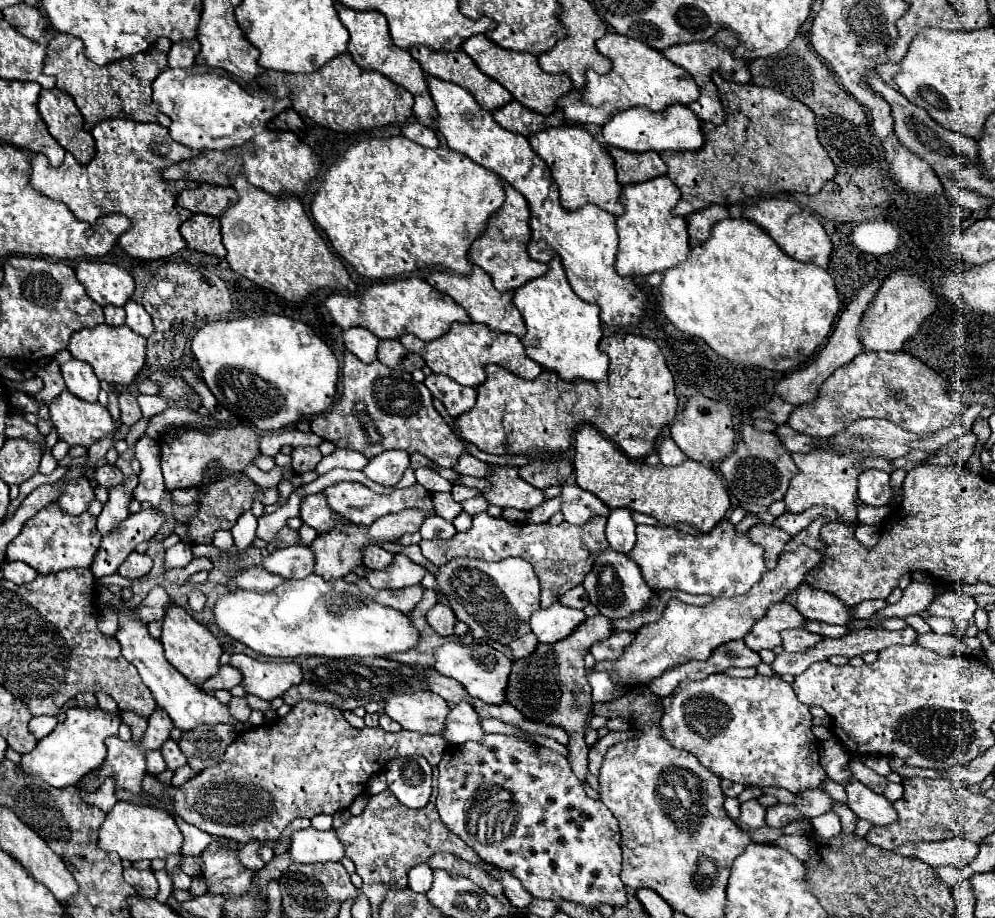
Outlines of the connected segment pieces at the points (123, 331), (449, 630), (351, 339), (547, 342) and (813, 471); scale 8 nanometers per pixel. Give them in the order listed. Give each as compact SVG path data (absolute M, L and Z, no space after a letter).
M94 326L94 328L84 328L80 332L74 332L70 338L70 346L68 346L72 358L88 362L94 368L94 374L98 376L98 380L104 380L108 384L116 384L116 386L130 386L136 376L140 374L140 370L144 368L144 360L146 360L146 338L132 332L128 326Z
M436 604L432 610L428 610L426 614L428 624L440 634L440 636L452 636L454 634L454 624L456 624L456 616L452 614L452 608L448 604Z
M350 328L344 332L344 344L346 348L358 356L362 362L374 362L376 360L376 346L378 346L378 338L368 332L366 328Z
M552 258L548 262L548 272L540 278L534 278L530 282L526 282L524 286L520 286L514 294L514 304L520 310L520 314L524 316L528 334L522 338L522 344L526 348L526 356L532 358L534 362L538 362L544 370L552 370L556 372L562 380L592 380L592 382L606 382L606 374L608 374L608 356L598 348L598 342L602 338L602 328L600 328L600 308L596 304L588 304L584 300L580 300L574 290L570 288L568 280L566 280L566 272L560 266L560 258Z
M816 450L812 454L792 454L796 466L800 468L800 472L792 478L790 488L784 496L784 502L788 506L788 512L798 514L804 512L816 504L820 506L832 506L838 516L842 518L842 522L852 524L856 520L856 478L860 474L860 470L856 468L856 462L864 460L866 456L840 456L840 454L832 454L828 450Z

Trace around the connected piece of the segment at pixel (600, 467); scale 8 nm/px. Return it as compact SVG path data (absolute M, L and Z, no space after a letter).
M586 424L576 434L574 474L580 488L596 494L608 508L628 508L656 518L660 524L692 524L700 532L710 532L728 512L730 498L720 476L694 460L680 466L648 466L628 458L616 444L606 440L594 426Z

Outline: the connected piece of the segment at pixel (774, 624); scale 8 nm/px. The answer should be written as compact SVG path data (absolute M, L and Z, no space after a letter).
M778 602L774 604L766 616L762 616L760 620L756 620L756 624L752 626L752 630L746 634L744 642L750 650L774 650L778 646L782 646L782 638L780 632L782 630L796 630L796 628L804 628L806 618L788 602Z

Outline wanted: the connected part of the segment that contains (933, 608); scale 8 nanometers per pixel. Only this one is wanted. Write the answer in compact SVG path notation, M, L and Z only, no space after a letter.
M946 592L928 606L928 612L930 616L946 616L954 622L962 622L972 620L976 608L976 600L966 592Z

